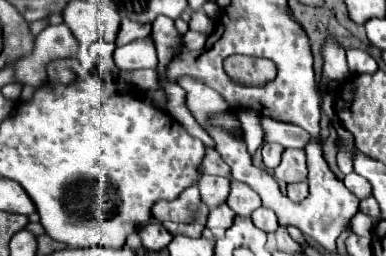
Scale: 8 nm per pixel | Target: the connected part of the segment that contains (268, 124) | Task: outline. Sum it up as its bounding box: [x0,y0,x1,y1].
[260,116,308,148]

